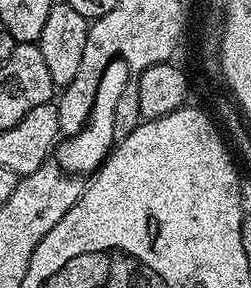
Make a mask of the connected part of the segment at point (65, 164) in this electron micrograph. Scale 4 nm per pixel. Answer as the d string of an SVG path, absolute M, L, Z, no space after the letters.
M114 59L105 67L100 84L97 85L93 109L85 127L76 134L62 138L56 144L53 155L55 162L63 171L75 177L83 177L94 174L102 166L117 141L117 134L115 135L117 111L121 103L121 97L127 89L130 75L132 78L132 70L123 59Z

